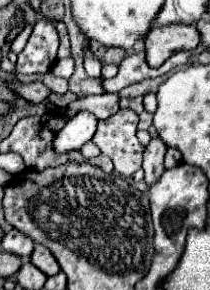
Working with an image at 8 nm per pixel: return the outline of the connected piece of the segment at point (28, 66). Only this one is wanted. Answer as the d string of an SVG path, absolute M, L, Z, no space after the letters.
M39 19L33 27L33 33L25 49L19 53L17 71L23 75L49 73L57 59L57 47L59 47L59 35L55 23L49 19Z

